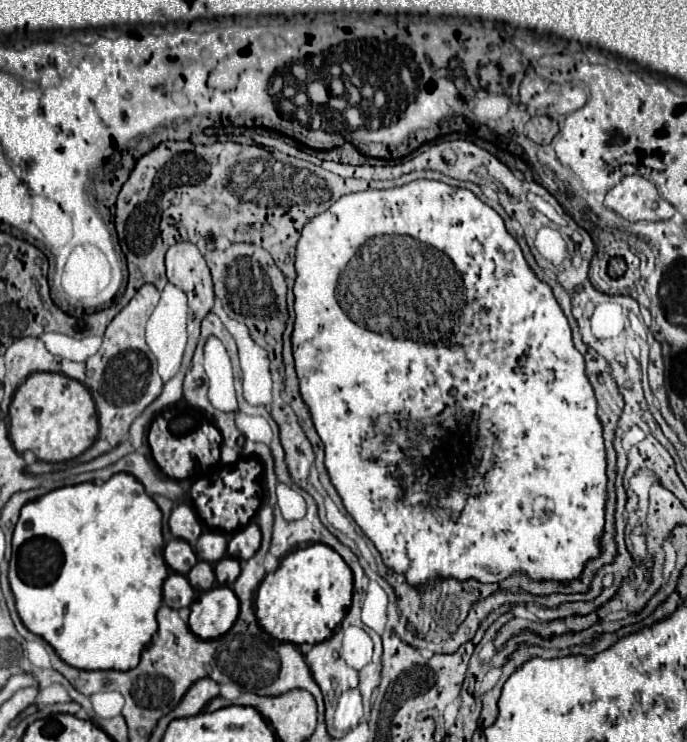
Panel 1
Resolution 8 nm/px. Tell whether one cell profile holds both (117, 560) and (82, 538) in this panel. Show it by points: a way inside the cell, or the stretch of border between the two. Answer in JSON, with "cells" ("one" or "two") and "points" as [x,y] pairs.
{"cells":"one","points":[[99,556]]}

